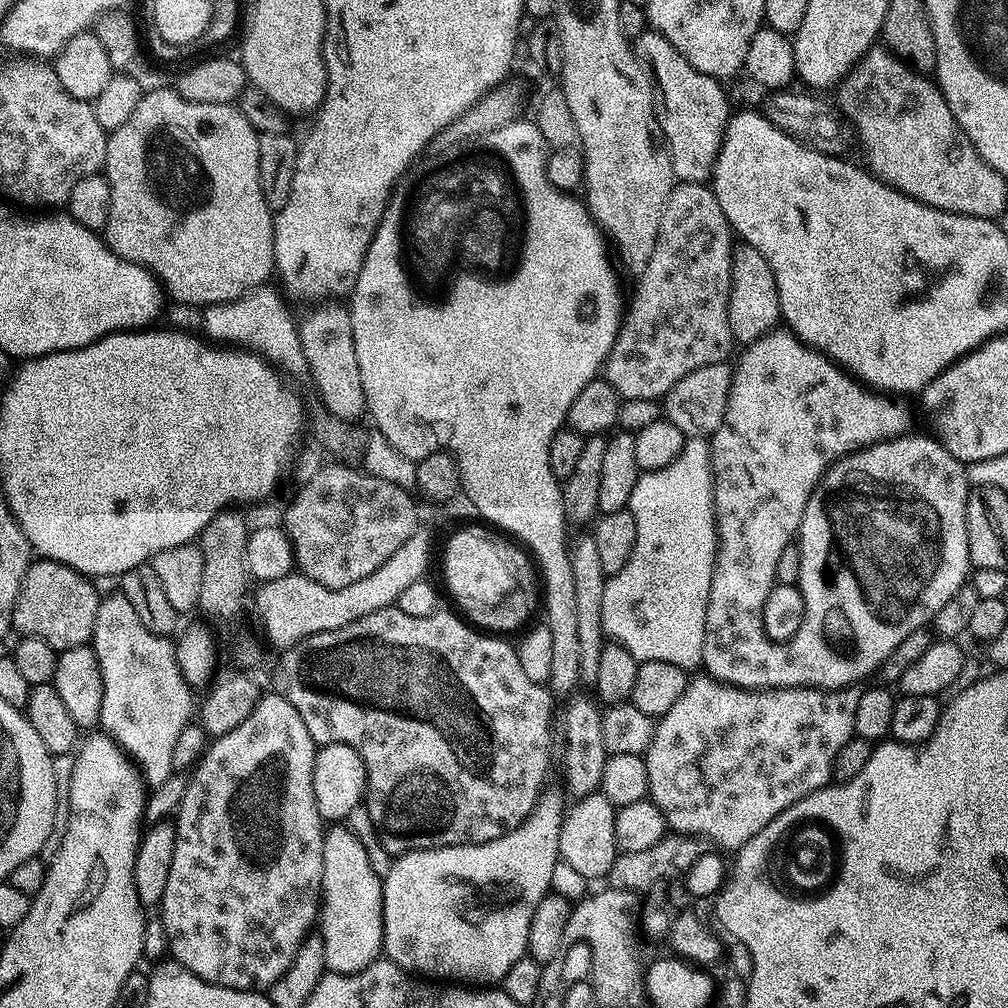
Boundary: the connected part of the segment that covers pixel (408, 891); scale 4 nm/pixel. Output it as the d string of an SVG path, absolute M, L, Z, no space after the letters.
M545 790L540 793L540 800L534 806L534 810L530 815L523 820L518 827L514 830L510 830L506 834L502 834L498 838L494 838L490 842L485 844L459 844L458 846L446 846L445 848L423 848L417 852L406 852L395 857L396 860L388 868L388 873L385 871L382 876L382 883L384 886L384 951L383 955L387 959L393 960L399 968L403 968L406 972L411 972L420 978L435 978L440 982L459 982L464 986L496 986L503 981L504 976L510 970L510 966L514 966L514 962L518 962L518 958L522 958L528 952L528 939L530 938L530 926L532 925L532 919L534 914L538 910L538 902L542 902L542 898L547 896L550 889L553 887L552 879L556 876L556 864L558 868L558 861L560 860L560 847L558 846L558 838L560 837L560 831L562 830L562 822L564 821L564 813L566 811L566 803L556 792L551 790Z

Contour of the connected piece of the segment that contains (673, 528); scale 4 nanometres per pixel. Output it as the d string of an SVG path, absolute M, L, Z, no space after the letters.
M685 439L682 454L678 454L678 458L674 458L674 462L670 462L670 466L662 466L662 470L654 470L653 472L641 472L638 482L634 486L634 494L630 494L627 511L631 512L634 518L634 526L638 526L638 538L634 542L634 554L630 554L630 562L626 562L626 566L622 566L622 570L611 573L605 579L604 593L602 594L602 626L605 637L609 641L622 645L637 662L653 660L654 662L670 662L685 670L699 669L701 667L702 642L706 634L706 606L710 598L710 582L714 578L718 547L716 507L712 493L712 449L709 441L707 439Z

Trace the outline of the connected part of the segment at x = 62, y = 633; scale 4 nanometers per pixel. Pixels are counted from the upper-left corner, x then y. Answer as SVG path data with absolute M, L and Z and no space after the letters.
M33 559L14 602L12 627L22 636L42 638L42 642L55 648L57 653L88 644L94 634L94 622L102 599L92 584L95 583L89 577L56 560Z

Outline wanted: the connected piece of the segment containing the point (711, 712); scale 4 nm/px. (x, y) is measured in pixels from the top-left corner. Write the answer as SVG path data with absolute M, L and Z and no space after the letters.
M707 674L696 675L682 690L682 698L656 720L654 738L643 755L648 796L662 810L665 825L673 833L693 838L705 836L717 844L717 849L735 850L750 842L782 810L819 788L829 787L838 750L854 739L854 710L858 710L861 689L853 686L831 690L753 690L723 684Z

